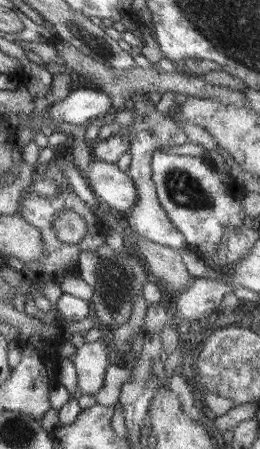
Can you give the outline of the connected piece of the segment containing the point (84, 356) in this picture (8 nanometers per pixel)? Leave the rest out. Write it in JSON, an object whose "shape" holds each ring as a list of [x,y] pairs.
{"shape":[[[100,338],[95,342],[81,345],[71,356],[78,375],[78,390],[82,394],[93,396],[103,387],[105,369],[109,365],[107,361],[108,351],[108,340]]]}

